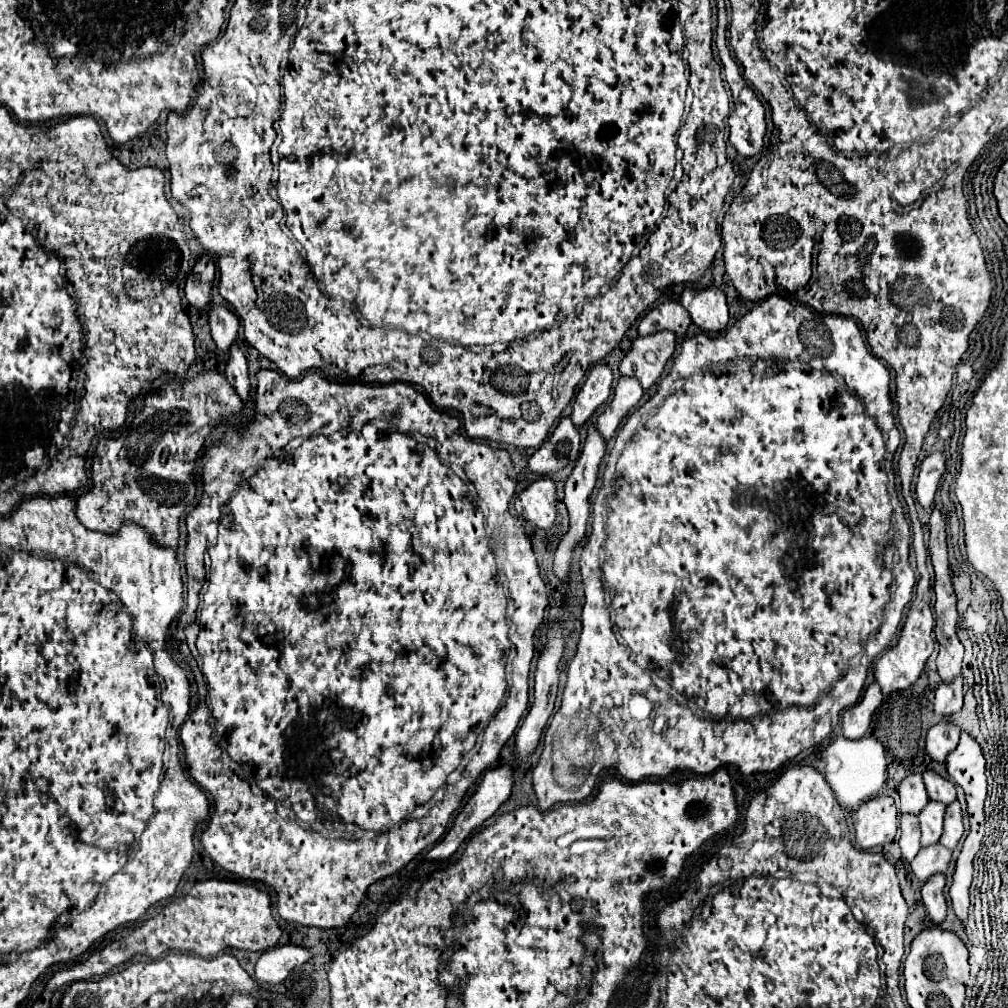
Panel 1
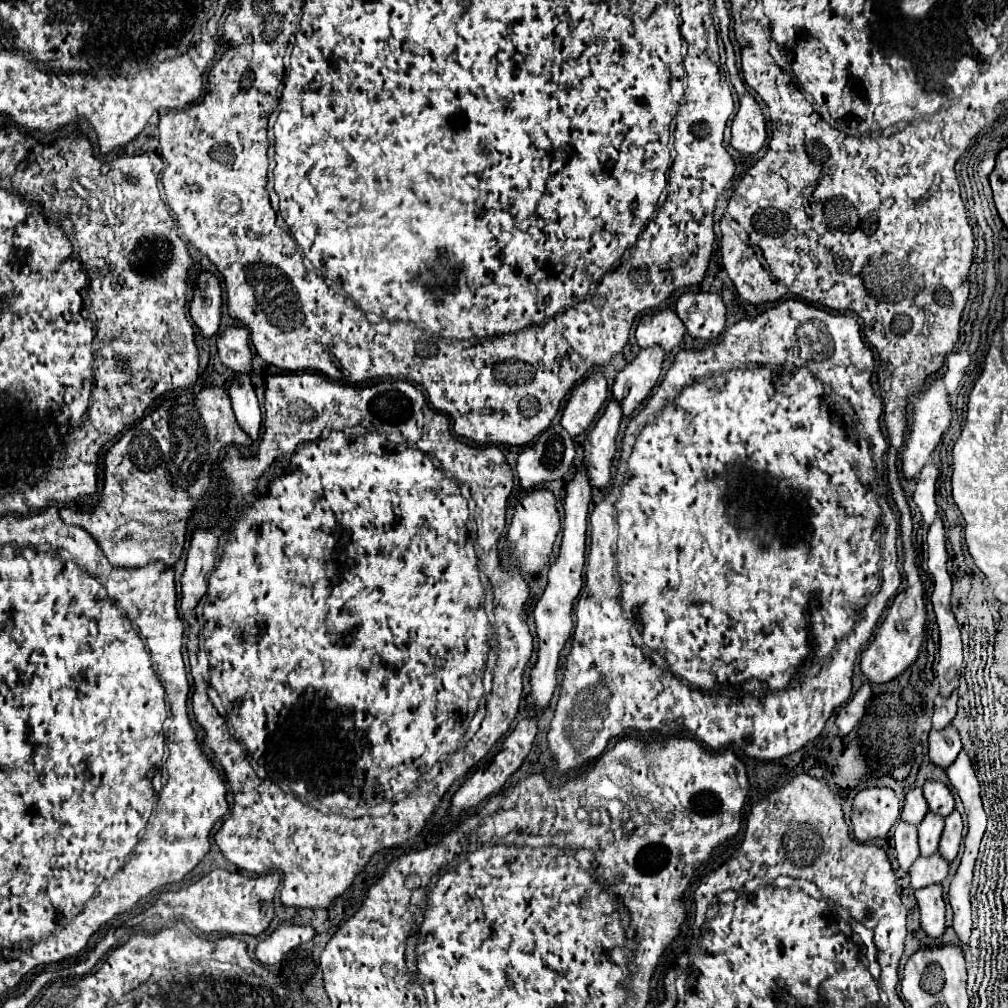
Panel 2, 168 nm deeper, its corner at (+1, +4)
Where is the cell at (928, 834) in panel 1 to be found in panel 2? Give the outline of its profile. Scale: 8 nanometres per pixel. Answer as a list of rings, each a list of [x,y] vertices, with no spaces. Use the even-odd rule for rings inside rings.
[[[928,813],[924,821],[918,825],[918,843],[920,843],[920,855],[930,857],[938,853],[938,841],[944,829],[944,817],[936,813]]]

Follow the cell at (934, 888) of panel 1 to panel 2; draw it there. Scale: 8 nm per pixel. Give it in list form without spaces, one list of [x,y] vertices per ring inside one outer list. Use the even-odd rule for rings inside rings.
[[[928,885],[914,893],[920,909],[920,927],[930,939],[944,935],[944,899],[942,885]]]

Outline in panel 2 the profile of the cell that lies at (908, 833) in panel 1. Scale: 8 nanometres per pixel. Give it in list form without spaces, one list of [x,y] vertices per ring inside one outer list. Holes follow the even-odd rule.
[[[900,821],[894,831],[894,841],[896,841],[896,853],[898,853],[898,863],[902,871],[908,871],[910,865],[916,861],[920,855],[918,851],[918,829],[916,825],[908,825]]]

